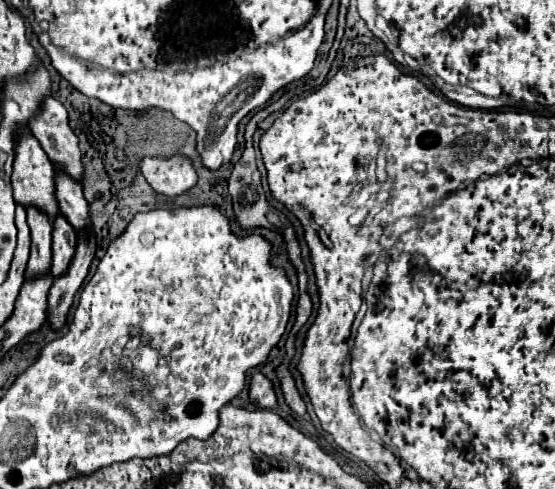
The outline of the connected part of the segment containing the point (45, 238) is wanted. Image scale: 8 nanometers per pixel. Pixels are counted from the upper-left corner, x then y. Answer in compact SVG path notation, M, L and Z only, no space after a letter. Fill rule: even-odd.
M28 208L28 226L32 230L32 248L30 260L26 268L26 280L30 276L42 276L42 272L50 272L50 256L52 256L52 224L46 214L36 208Z

